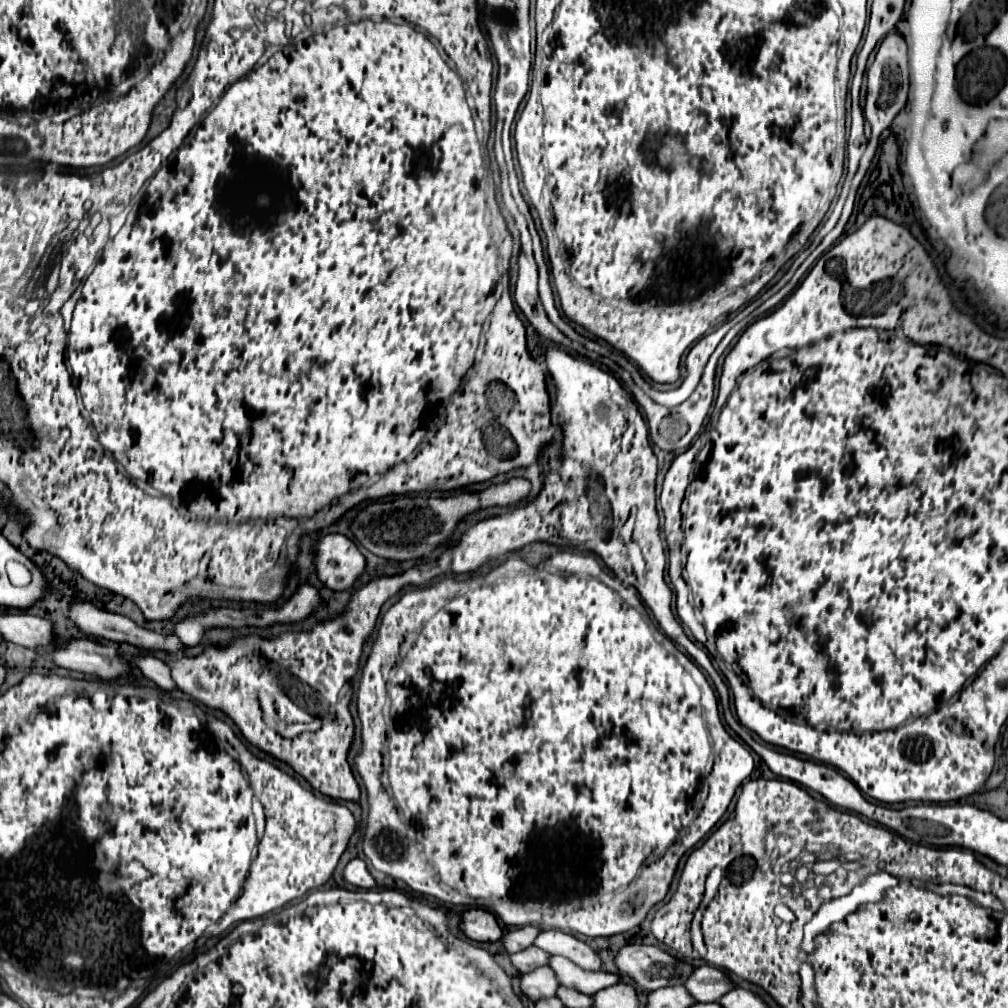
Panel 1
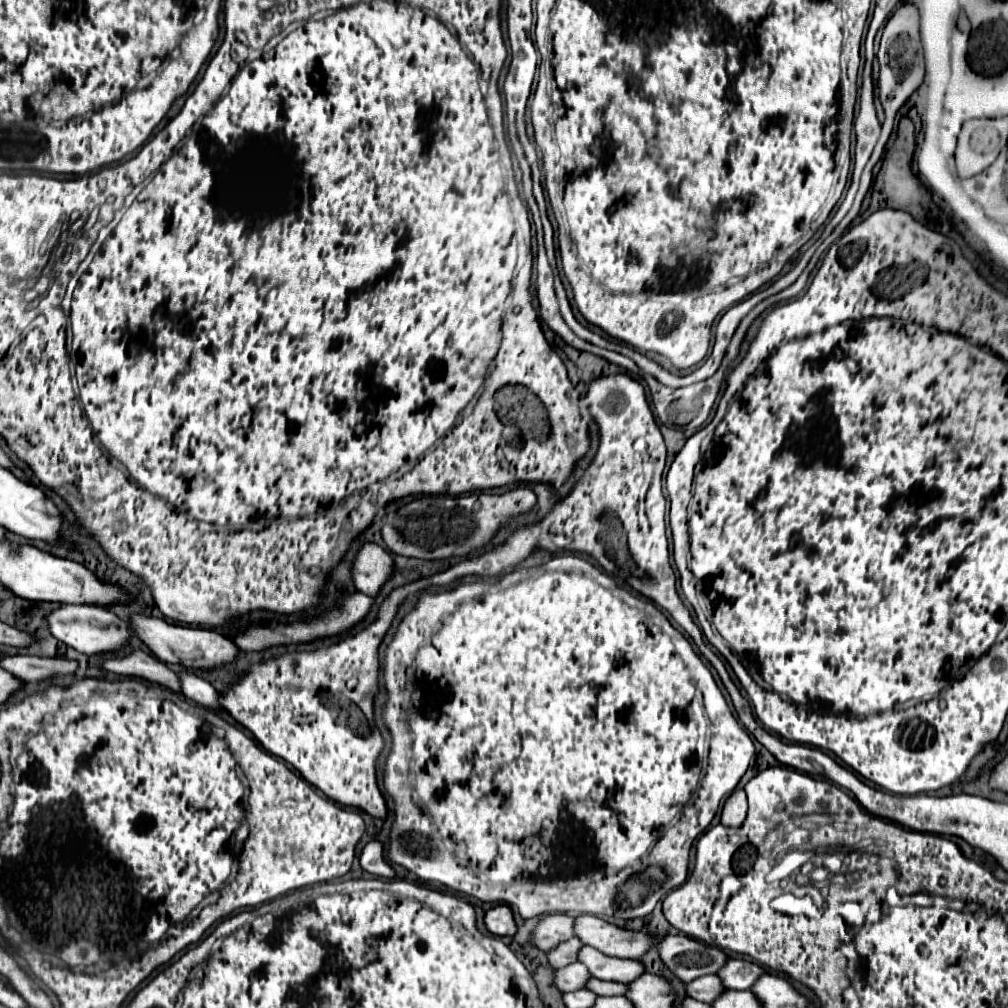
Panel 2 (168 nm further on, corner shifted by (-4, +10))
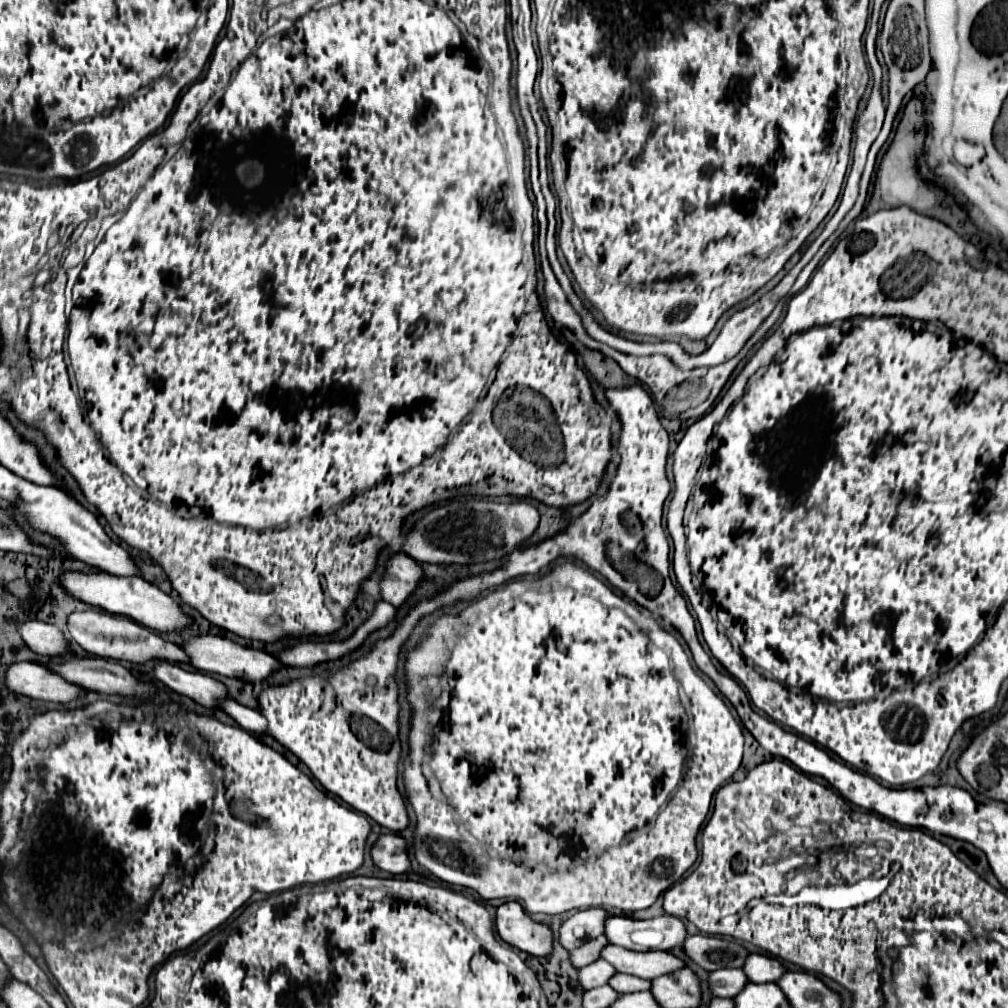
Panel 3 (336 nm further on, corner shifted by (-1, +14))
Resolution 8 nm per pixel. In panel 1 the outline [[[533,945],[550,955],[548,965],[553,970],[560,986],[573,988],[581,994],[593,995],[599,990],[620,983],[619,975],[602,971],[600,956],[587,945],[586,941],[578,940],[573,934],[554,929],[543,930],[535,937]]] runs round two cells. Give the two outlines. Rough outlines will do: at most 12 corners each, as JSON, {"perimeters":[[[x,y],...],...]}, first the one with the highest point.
{"perimeters":[[[543,930],[533,945],[564,956],[582,970],[600,971],[586,941],[561,930]],[[564,956],[548,965],[560,986],[593,995],[620,983],[618,974],[582,970]]]}

